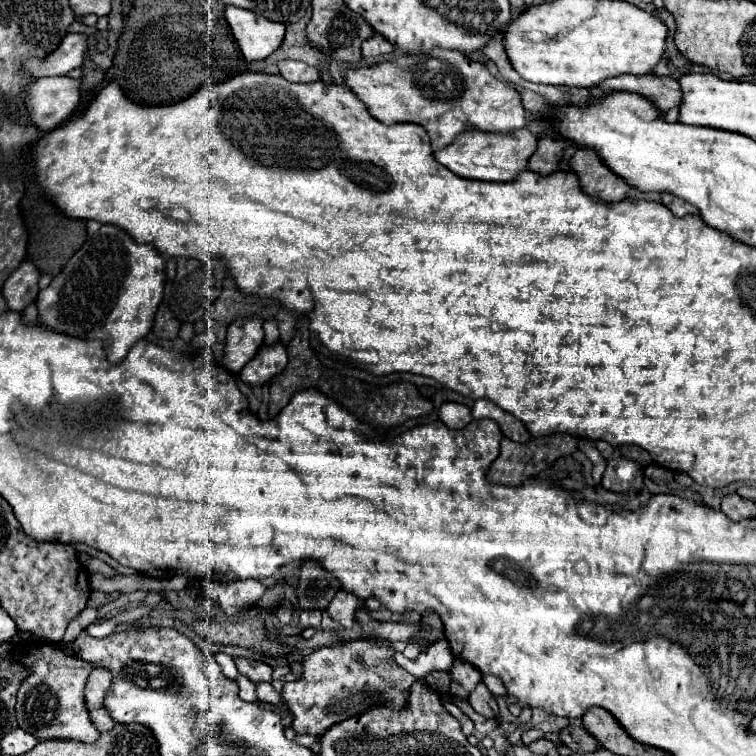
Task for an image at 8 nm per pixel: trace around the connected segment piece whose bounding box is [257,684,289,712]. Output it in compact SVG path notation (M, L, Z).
M257 684L257 696L259 696L263 702L273 704L273 706L277 706L277 708L283 710L283 712L289 712L289 708L285 706L285 702L281 700L281 694L275 692L271 684Z

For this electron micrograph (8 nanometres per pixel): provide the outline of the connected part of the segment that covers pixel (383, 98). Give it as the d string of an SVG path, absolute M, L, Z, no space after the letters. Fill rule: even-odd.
M457 50L407 52L371 66L343 70L343 80L375 120L383 124L421 124L431 138L433 150L449 146L465 130L509 132L525 128L527 122L519 92Z

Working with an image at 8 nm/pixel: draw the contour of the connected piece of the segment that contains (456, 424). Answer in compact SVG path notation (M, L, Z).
M445 402L439 410L439 418L447 428L453 428L453 430L463 428L473 420L471 410L465 404L455 404L455 402Z

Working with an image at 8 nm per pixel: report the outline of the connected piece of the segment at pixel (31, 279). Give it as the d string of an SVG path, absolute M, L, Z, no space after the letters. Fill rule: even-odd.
M23 262L19 268L11 272L11 276L3 282L3 298L7 308L13 312L23 312L37 298L37 280L39 270L31 262Z

